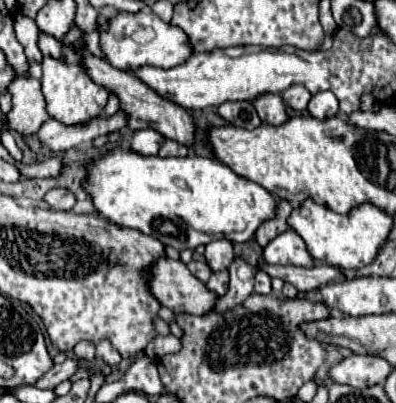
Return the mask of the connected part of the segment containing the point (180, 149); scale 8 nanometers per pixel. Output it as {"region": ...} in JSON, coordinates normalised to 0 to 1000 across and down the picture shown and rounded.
{"region":[[[417,347],[417,357],[402,372],[402,387],[412,387],[412,392],[422,392],[422,387],[457,387],[457,382],[467,382],[467,362],[447,357],[442,347]]]}

